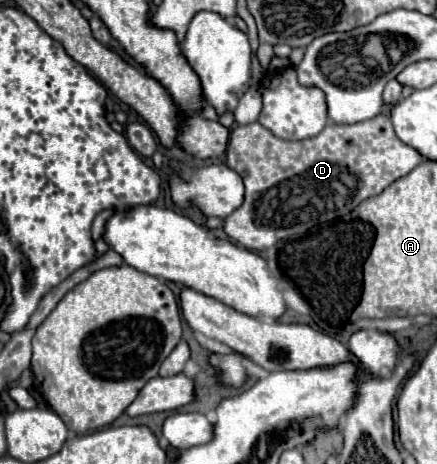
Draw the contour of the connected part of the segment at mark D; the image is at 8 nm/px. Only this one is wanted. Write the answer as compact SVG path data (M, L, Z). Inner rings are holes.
M379 114L373 120L365 120L361 124L349 124L349 126L327 124L317 136L305 140L277 138L259 122L237 126L231 132L231 140L227 146L227 166L243 176L245 202L237 212L225 218L223 230L247 250L271 248L279 240L299 236L319 222L329 222L345 216L347 212L357 208L363 200L381 194L395 180L407 176L419 162L421 156L417 156L413 148L397 140L393 126L389 124L389 118L385 114Z

